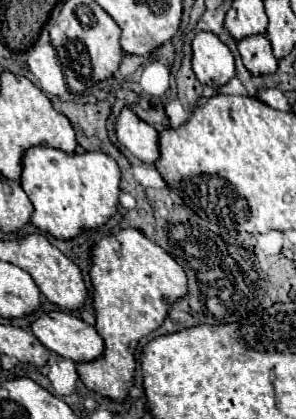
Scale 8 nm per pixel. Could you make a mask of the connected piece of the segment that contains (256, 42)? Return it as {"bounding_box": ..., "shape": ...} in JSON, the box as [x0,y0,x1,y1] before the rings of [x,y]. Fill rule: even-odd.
{"bounding_box":[238,35,278,75],"shape":[[[250,35],[250,39],[242,39],[238,43],[238,51],[252,75],[274,73],[278,67],[278,59],[274,59],[274,53],[270,51],[270,39],[266,39],[266,35]]]}

